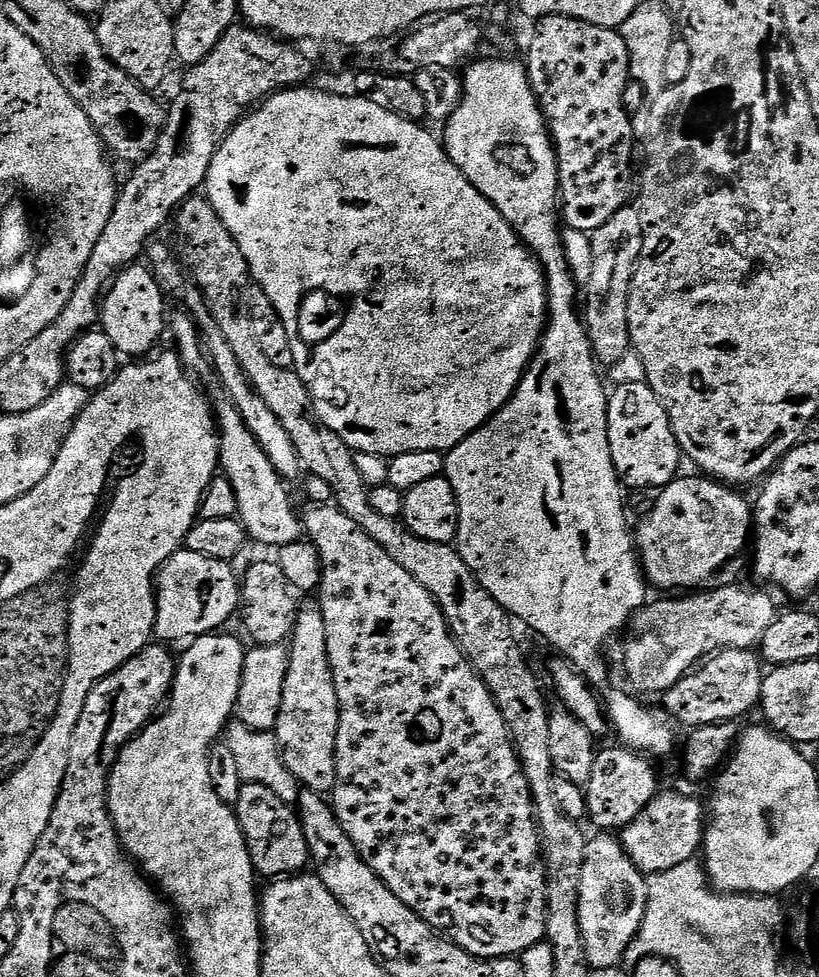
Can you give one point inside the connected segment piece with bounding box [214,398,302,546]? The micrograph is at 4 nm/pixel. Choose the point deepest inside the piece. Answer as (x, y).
(262, 504)

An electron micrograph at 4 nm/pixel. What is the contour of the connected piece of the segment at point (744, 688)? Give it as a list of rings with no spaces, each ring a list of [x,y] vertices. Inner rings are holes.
[[[726,648],[705,659],[701,666],[692,669],[688,675],[683,676],[674,687],[663,693],[662,707],[673,720],[681,725],[699,726],[704,724],[723,724],[736,722],[736,719],[747,717],[744,708],[750,712],[760,703],[760,694],[766,675],[765,669],[760,669],[761,657],[750,648]]]

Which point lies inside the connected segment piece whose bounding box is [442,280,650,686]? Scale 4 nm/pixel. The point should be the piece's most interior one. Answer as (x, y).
(541, 523)

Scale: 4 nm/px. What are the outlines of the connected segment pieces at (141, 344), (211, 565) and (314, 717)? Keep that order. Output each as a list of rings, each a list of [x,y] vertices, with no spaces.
[[[128,266],[111,281],[110,287],[103,293],[102,303],[99,305],[99,323],[102,331],[108,335],[113,349],[117,353],[125,352],[128,358],[140,358],[151,353],[160,335],[166,332],[166,316],[164,320],[164,294],[162,284],[147,267]]]
[[[183,546],[177,547],[154,577],[155,631],[195,638],[223,629],[241,601],[241,581],[232,573],[232,566],[229,561],[210,558]]]
[[[315,599],[299,605],[294,616],[293,628],[290,633],[290,650],[286,656],[288,666],[286,682],[283,683],[282,706],[274,722],[276,741],[280,744],[280,751],[284,764],[296,775],[299,783],[309,791],[321,794],[331,793],[336,784],[336,735],[338,734],[338,694],[334,690],[333,672],[330,670],[329,652],[326,650],[325,619],[319,603]]]

